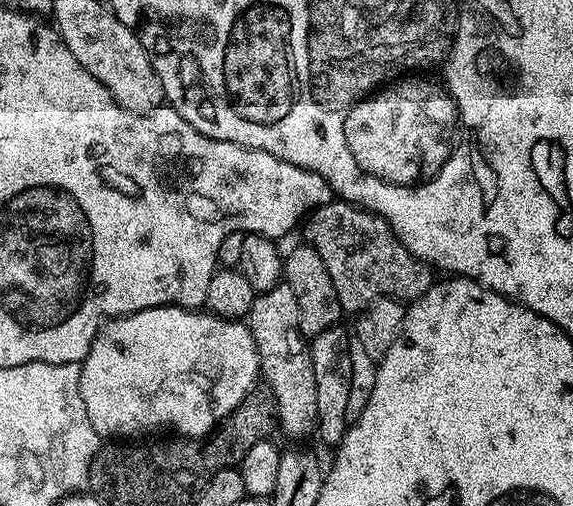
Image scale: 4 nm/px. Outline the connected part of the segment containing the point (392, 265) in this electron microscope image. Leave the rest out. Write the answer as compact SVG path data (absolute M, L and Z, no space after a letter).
M331 199L326 205L319 205L304 221L304 241L324 259L324 267L328 267L328 275L332 278L332 287L336 287L338 302L343 314L361 314L370 308L375 301L382 298L397 299L402 303L409 303L427 293L431 285L435 284L435 270L427 265L421 257L413 257L400 243L400 239L392 230L390 224L382 217L377 217L368 209L358 205L351 205L349 201Z

